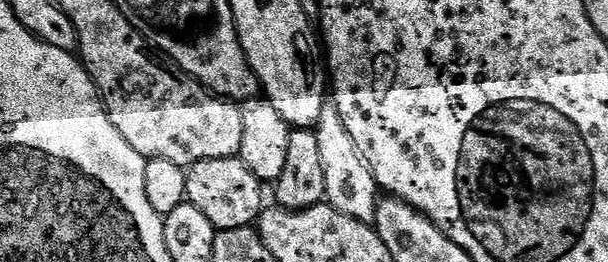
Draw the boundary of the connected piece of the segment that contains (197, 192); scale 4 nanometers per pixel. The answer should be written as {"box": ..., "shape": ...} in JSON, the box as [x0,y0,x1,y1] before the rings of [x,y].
{"box":[186,156,264,232],"shape":[[[238,156],[209,158],[191,165],[187,173],[186,203],[197,206],[219,232],[252,227],[263,213],[264,185]]]}

